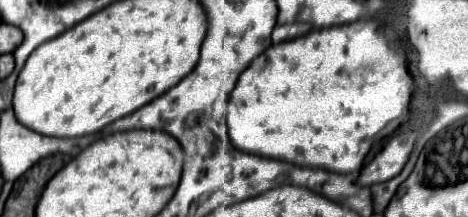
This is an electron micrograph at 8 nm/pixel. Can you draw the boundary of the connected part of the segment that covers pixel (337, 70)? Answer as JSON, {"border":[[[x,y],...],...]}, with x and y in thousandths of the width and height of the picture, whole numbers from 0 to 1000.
{"border":[[[761,92],[752,111],[731,111],[731,120],[705,120],[705,129],[684,129],[684,138],[667,138],[641,175],[615,184],[615,194],[598,194],[598,203],[581,203],[568,240],[560,240],[517,341],[513,369],[504,378],[504,406],[491,433],[487,461],[487,498],[483,498],[483,562],[487,562],[487,599],[491,599],[491,645],[496,664],[517,691],[517,700],[534,700],[534,710],[556,710],[568,728],[590,728],[590,737],[607,737],[632,765],[667,765],[667,774],[692,774],[692,783],[709,783],[709,793],[761,793],[774,774],[782,710],[791,700],[803,618],[838,553],[846,553],[850,535],[859,535],[872,507],[876,452],[880,452],[880,350],[872,332],[868,304],[868,267],[855,258],[850,240],[842,240],[825,175],[808,147],[808,111],[799,92]]]}

